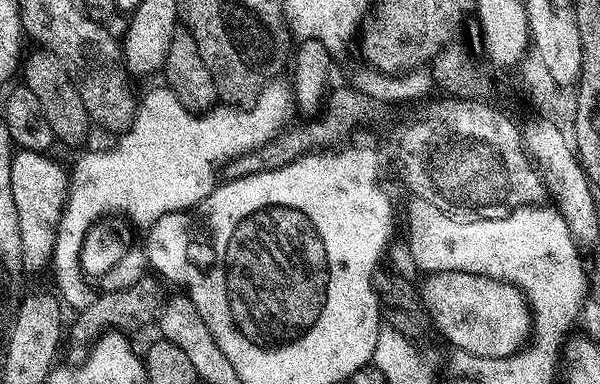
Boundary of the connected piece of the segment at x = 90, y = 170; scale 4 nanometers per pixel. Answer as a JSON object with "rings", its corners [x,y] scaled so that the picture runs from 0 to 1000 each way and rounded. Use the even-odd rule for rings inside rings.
{"rings":[[[457,214],[443,224],[438,245],[432,245],[423,271],[410,284],[357,276],[347,292],[333,297],[313,292],[298,255],[287,245],[242,250],[222,302],[222,326],[197,359],[190,385],[182,385],[177,396],[148,396],[123,438],[120,432],[115,521],[95,594],[85,685],[85,706],[95,727],[93,758],[117,805],[128,792],[128,781],[148,781],[152,763],[142,760],[145,750],[135,750],[135,740],[128,740],[128,701],[135,695],[133,656],[142,620],[135,612],[135,594],[142,594],[142,583],[160,586],[167,563],[175,563],[180,552],[215,552],[217,568],[235,599],[247,599],[253,583],[265,578],[265,568],[327,542],[355,495],[365,451],[382,417],[412,401],[413,393],[425,393],[448,362],[465,352],[483,320],[482,299],[492,292],[490,245],[480,216],[468,216]]]}

